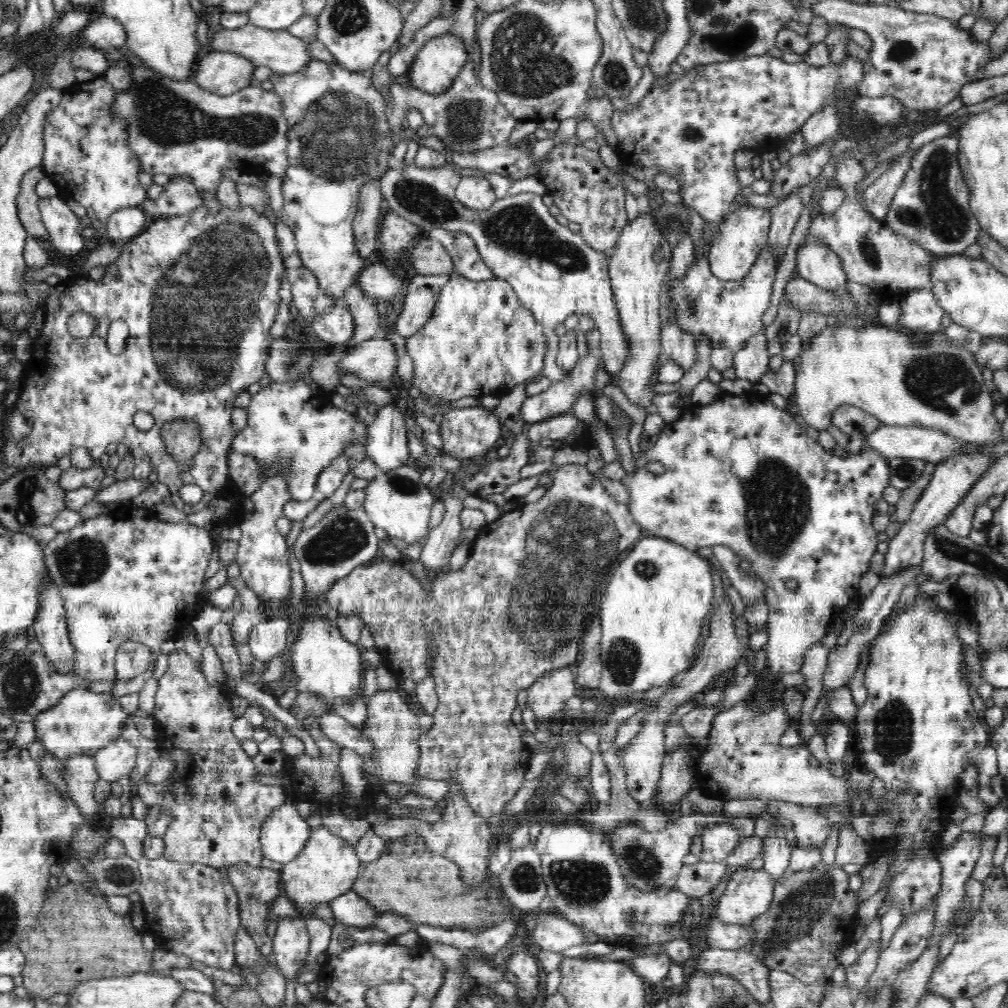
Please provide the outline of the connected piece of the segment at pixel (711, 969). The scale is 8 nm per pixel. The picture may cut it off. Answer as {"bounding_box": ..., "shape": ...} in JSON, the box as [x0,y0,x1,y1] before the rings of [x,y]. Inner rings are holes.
{"bounding_box":[694,947,771,1005],"shape":[[[744,947],[705,949],[699,955],[694,971],[708,975],[730,975],[744,985],[760,1005],[771,1000],[771,970],[760,961],[758,955],[746,951]]]}

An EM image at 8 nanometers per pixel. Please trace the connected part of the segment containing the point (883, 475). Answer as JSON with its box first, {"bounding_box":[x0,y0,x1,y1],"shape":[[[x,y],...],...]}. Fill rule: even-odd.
{"bounding_box":[621,396,890,712],"shape":[[[726,396],[724,400],[715,400],[707,405],[696,405],[696,410],[690,412],[690,416],[683,414],[679,417],[680,422],[674,426],[676,434],[659,434],[655,444],[647,451],[641,453],[635,459],[635,469],[631,473],[626,473],[621,482],[626,487],[629,494],[627,507],[633,519],[650,535],[659,536],[672,540],[690,551],[698,551],[704,547],[728,546],[740,560],[746,560],[752,567],[752,572],[762,580],[766,586],[764,602],[769,608],[768,635],[769,639],[764,645],[767,653],[766,670],[774,684],[768,684],[766,688],[756,692],[753,708],[759,712],[768,712],[777,702],[777,697],[783,691],[780,682],[780,674],[786,672],[800,672],[804,660],[805,652],[816,641],[824,639],[828,633],[828,628],[838,616],[843,612],[847,604],[859,598],[859,584],[861,578],[869,571],[872,556],[878,552],[877,533],[872,527],[872,518],[876,515],[876,503],[883,497],[884,489],[890,482],[890,467],[886,457],[872,448],[863,448],[857,454],[842,453],[839,450],[830,450],[822,447],[818,443],[816,436],[806,429],[805,426],[794,420],[794,417],[785,409],[780,409],[772,404],[770,400],[764,400],[762,406],[758,406],[758,400],[748,400],[742,396]],[[658,461],[664,465],[664,472],[654,473],[647,469],[647,464]],[[790,580],[798,581],[796,590],[786,588],[786,583]]]}

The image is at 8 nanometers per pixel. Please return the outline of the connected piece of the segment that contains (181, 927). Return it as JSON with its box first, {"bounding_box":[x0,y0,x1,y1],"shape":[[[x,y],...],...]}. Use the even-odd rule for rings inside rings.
{"bounding_box":[108,816,241,978],"shape":[[[118,816],[112,818],[111,826],[108,828],[112,837],[123,842],[125,854],[139,863],[140,888],[138,897],[142,902],[142,913],[146,918],[142,932],[151,934],[158,947],[173,951],[177,956],[186,956],[188,960],[204,962],[208,966],[221,969],[227,978],[230,978],[230,969],[235,962],[236,935],[241,926],[239,898],[237,892],[228,880],[226,874],[200,863],[181,863],[166,858],[146,859],[142,844],[147,838],[147,825],[143,820],[134,817],[123,818]]]}

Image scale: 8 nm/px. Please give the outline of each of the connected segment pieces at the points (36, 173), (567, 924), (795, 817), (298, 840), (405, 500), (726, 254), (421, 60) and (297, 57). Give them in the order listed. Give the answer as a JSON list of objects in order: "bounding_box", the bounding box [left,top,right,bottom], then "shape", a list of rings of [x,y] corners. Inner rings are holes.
[{"bounding_box":[16,167,49,240],"shape":[[[34,167],[28,170],[20,181],[20,190],[16,203],[18,206],[19,220],[26,232],[34,238],[43,238],[47,240],[49,231],[41,220],[39,201],[41,198],[36,193],[38,181],[45,176],[42,167]]]},{"bounding_box":[528,911,588,953],"shape":[[[552,911],[538,918],[528,937],[530,942],[538,944],[542,949],[560,953],[570,946],[588,944],[581,927]]]},{"bounding_box":[766,800,832,848],"shape":[[[769,800],[766,808],[781,820],[788,818],[794,825],[794,833],[800,847],[821,848],[830,833],[832,822],[813,807],[796,803]]]},{"bounding_box":[259,802,311,864],"shape":[[[287,802],[264,820],[259,837],[262,852],[265,858],[286,864],[302,852],[311,832],[295,805]]]},{"bounding_box":[363,464,435,544],"shape":[[[404,464],[390,472],[380,472],[370,480],[364,489],[363,508],[370,521],[378,528],[384,528],[388,538],[401,538],[409,544],[424,540],[430,526],[430,512],[435,503],[432,490],[420,481],[421,470],[415,465]]]},{"bounding_box":[706,204,771,280],"shape":[[[749,204],[728,214],[723,226],[720,227],[720,232],[712,238],[712,244],[706,252],[712,274],[720,280],[744,278],[750,272],[750,267],[756,262],[758,255],[766,248],[771,224],[770,210],[754,208]]]},{"bounding_box":[408,33,468,96],"shape":[[[444,33],[419,50],[408,76],[412,87],[432,96],[444,94],[468,63],[464,41],[452,33]]]},{"bounding_box":[207,23,313,75],"shape":[[[252,23],[245,24],[240,28],[222,29],[220,32],[216,32],[211,42],[208,43],[207,49],[236,53],[250,59],[255,66],[268,67],[272,70],[272,73],[278,75],[299,72],[300,69],[304,69],[310,63],[310,60],[313,59],[310,51],[308,51],[308,40],[290,34],[290,31],[287,29],[270,30]]]}]

